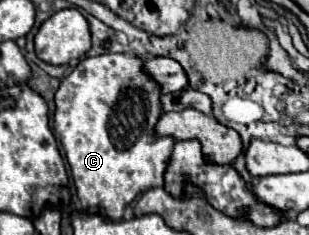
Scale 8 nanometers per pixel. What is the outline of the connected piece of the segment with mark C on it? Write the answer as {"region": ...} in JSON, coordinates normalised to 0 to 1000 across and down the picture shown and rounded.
{"region":[[[327,230],[269,247],[217,315],[178,391],[172,553],[210,638],[249,843],[275,894],[340,894],[353,928],[398,928],[398,894],[456,817],[528,791],[534,689],[560,638],[553,579],[508,579],[502,528],[528,485],[521,366],[469,306],[463,255],[437,230]]]}

